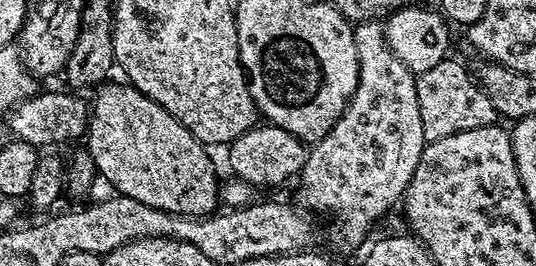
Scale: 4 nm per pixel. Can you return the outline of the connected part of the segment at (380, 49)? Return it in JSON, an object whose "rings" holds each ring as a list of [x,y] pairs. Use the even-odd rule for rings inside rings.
{"rings":[[[380,22],[356,24],[356,49],[360,63],[360,81],[348,108],[340,120],[324,135],[323,140],[311,145],[304,168],[298,177],[300,200],[309,213],[328,212],[332,232],[344,248],[356,248],[368,236],[368,231],[404,199],[404,191],[414,178],[414,170],[424,153],[426,143],[422,134],[422,114],[418,114],[416,76],[388,48],[384,26]]]}

